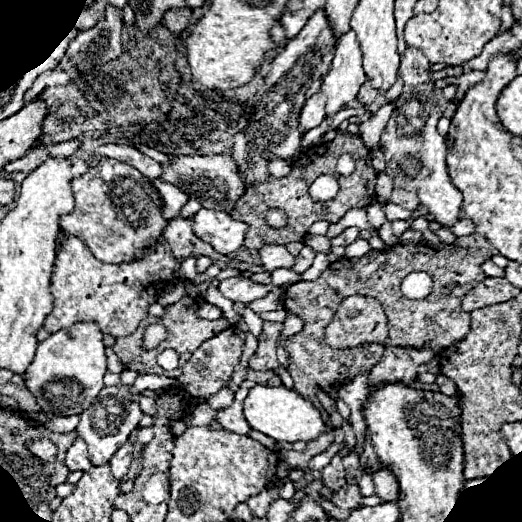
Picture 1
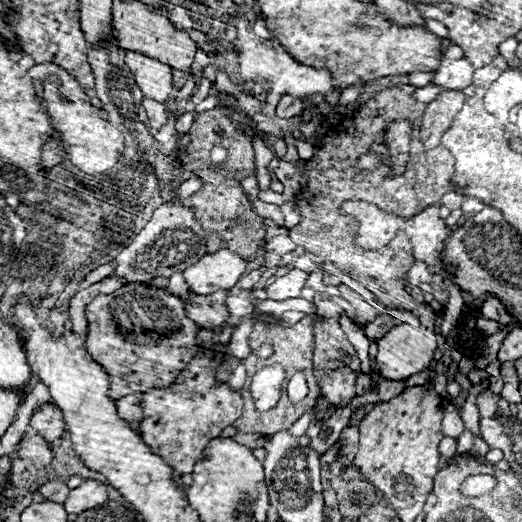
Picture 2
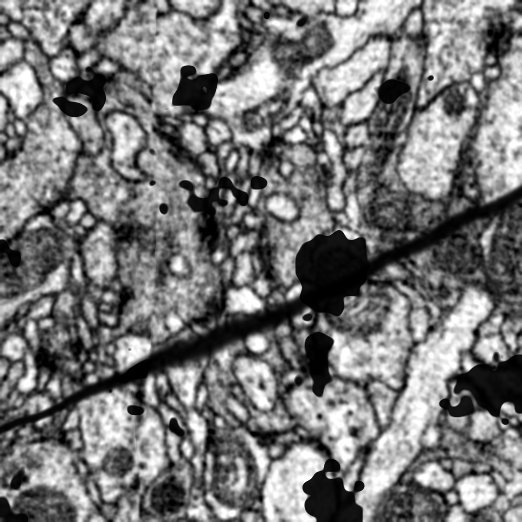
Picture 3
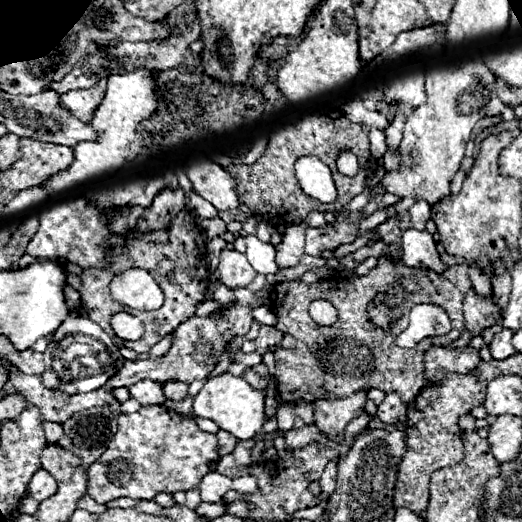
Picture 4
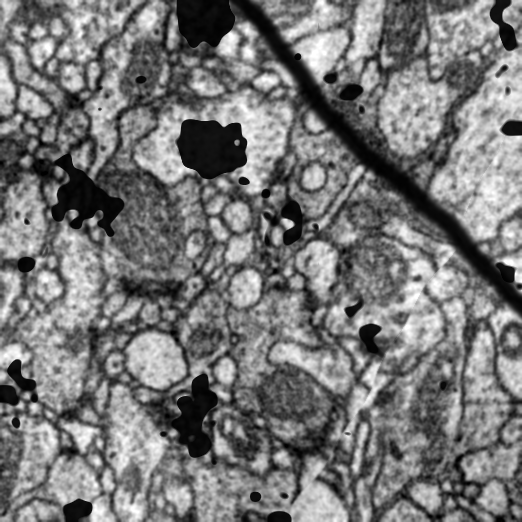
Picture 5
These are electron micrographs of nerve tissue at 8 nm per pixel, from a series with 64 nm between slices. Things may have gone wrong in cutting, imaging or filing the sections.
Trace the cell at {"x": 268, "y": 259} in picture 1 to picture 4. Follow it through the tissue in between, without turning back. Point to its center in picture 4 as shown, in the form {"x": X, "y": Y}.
{"x": 288, "y": 254}

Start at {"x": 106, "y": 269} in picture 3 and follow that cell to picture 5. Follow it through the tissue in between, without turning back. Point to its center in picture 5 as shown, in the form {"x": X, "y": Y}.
{"x": 59, "y": 372}

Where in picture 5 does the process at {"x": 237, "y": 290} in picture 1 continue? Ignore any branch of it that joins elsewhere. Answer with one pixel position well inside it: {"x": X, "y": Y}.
{"x": 246, "y": 288}

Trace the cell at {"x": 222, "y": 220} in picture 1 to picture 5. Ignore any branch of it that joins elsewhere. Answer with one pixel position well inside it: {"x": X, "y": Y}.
{"x": 314, "y": 258}

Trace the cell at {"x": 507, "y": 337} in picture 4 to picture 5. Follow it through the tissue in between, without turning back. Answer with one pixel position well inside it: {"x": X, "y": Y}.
{"x": 71, "y": 79}

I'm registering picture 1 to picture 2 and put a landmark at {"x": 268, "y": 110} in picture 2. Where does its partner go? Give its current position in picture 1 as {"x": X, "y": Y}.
{"x": 393, "y": 188}

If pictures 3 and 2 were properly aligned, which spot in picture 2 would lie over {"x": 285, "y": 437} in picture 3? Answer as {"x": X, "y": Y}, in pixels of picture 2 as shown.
{"x": 241, "y": 438}

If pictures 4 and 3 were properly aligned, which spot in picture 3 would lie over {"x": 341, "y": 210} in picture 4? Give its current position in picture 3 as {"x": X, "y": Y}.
{"x": 257, "y": 197}

